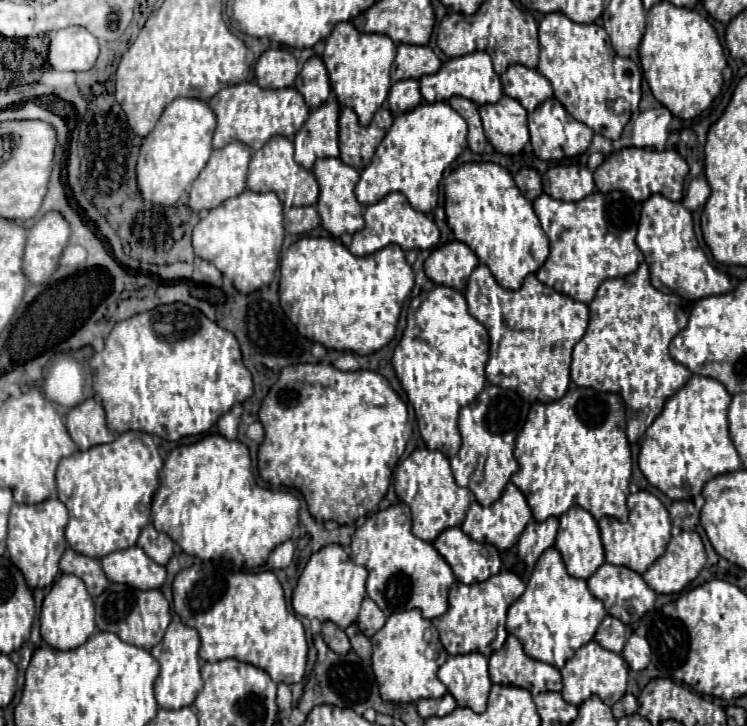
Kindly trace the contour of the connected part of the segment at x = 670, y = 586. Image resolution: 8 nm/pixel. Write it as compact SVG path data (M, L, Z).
M683 531L671 539L665 555L643 573L643 579L655 593L681 593L699 575L705 561L701 537L695 531Z

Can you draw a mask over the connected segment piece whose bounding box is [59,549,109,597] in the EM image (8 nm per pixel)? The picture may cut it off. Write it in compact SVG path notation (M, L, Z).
M67 549L63 553L63 557L59 561L59 569L63 573L71 573L71 575L81 577L81 581L85 583L85 587L87 587L91 597L101 595L105 591L105 587L109 585L105 573L101 569L101 561L85 557L85 555L79 555L73 549Z

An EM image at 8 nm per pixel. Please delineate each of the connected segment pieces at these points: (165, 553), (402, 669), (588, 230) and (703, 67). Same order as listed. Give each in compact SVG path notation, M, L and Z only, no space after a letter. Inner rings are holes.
M151 523L141 531L137 545L139 545L153 561L157 561L159 565L167 565L167 561L169 561L171 555L173 555L173 541L171 541L165 533L157 531Z
M419 609L393 613L387 623L371 637L371 645L371 667L379 693L385 701L415 703L419 699L437 699L447 693L447 687L437 679L437 671L447 661L449 653L441 645L433 623L423 619Z
M543 193L533 205L537 205L537 217L551 243L551 253L537 271L537 279L557 293L581 303L591 303L601 281L611 277L621 279L635 273L643 263L643 253L635 243L641 203L627 207L627 197L619 195L619 199L615 199L603 193L591 193L581 201L565 203Z
M667 1L651 7L647 13L647 31L639 45L639 57L641 57L643 75L651 87L653 97L679 119L695 119L721 93L723 69L727 67L723 47L719 43L719 37L717 37L713 25L693 9L675 7Z

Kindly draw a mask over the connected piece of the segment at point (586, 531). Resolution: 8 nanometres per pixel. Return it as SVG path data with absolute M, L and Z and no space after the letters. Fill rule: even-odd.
M571 507L559 517L555 549L561 553L567 573L577 579L589 579L605 563L597 521L581 507Z

